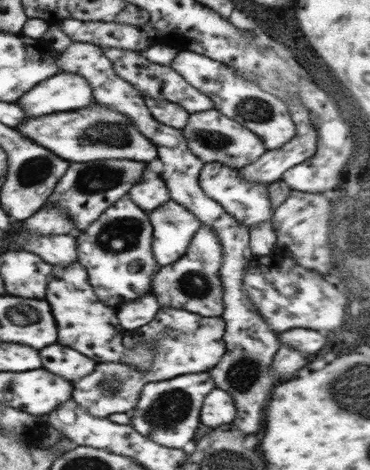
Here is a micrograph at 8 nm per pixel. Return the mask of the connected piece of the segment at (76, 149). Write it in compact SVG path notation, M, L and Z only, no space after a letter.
M97 102L74 111L53 112L40 115L38 118L26 119L16 129L26 139L34 141L38 146L71 163L90 162L100 158L100 160L132 160L148 164L156 159L157 154L153 143L150 144L142 134L134 134L138 130L130 126L127 116Z

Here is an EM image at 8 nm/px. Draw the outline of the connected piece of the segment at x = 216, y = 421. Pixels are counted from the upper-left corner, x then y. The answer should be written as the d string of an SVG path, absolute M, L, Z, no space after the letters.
M214 387L203 400L199 419L201 424L216 427L231 424L236 419L236 405L229 392Z

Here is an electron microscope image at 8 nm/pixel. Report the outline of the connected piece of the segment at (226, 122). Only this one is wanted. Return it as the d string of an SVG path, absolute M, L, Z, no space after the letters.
M214 108L190 113L186 127L181 131L186 137L188 149L192 150L192 153L203 163L218 162L230 168L241 169L247 164L256 162L266 152L262 139L254 135L254 132Z

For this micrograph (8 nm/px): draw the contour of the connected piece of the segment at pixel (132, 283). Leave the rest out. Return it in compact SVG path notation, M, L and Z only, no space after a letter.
M118 200L76 238L77 262L87 270L94 294L106 306L126 304L150 292L152 278L161 267L150 248L152 226L146 212L133 200Z

